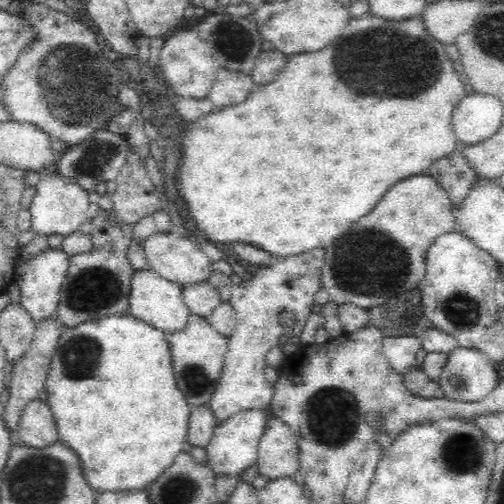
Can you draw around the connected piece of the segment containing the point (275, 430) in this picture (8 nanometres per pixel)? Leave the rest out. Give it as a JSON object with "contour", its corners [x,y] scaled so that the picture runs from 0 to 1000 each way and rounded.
{"contour":[[[542,829],[512,893],[514,944],[536,954],[583,948],[595,937],[593,889],[573,845]]]}

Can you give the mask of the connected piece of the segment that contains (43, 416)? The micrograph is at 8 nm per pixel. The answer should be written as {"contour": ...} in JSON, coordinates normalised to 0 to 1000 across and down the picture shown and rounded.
{"contour":[[[79,794],[52,806],[36,841],[36,865],[52,889],[83,893],[117,875],[99,810]]]}

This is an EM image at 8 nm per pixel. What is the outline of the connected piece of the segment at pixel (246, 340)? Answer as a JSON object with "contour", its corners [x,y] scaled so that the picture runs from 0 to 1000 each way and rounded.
{"contour":[[[623,492],[623,496],[599,504],[593,512],[575,512],[567,518],[554,516],[554,522],[544,528],[532,526],[532,532],[516,536],[512,544],[504,544],[504,550],[498,550],[498,556],[488,560],[488,563],[466,558],[466,575],[452,603],[466,619],[470,647],[464,663],[452,669],[444,718],[440,720],[433,750],[427,754],[429,770],[411,800],[413,812],[419,817],[419,829],[423,829],[419,833],[421,849],[431,849],[440,837],[476,813],[508,806],[536,806],[540,790],[538,766],[522,740],[528,728],[526,706],[532,694],[552,685],[558,667],[563,665],[571,671],[591,667],[601,657],[611,627],[621,617],[627,581],[641,573],[637,534],[643,504],[643,494]]]}

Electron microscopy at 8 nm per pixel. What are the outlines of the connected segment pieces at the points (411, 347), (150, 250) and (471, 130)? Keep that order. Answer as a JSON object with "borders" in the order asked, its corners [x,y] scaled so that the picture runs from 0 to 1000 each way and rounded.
{"borders":[[[[808,667],[792,671],[762,669],[756,696],[776,734],[806,750],[813,730],[825,718],[825,698],[835,688],[829,671]]],[[[339,460],[333,464],[310,464],[296,468],[280,484],[282,506],[290,514],[292,534],[327,552],[327,556],[345,560],[357,571],[369,565],[389,565],[411,558],[421,542],[417,536],[419,516],[389,486],[381,472],[373,472]]],[[[927,177],[899,210],[895,248],[913,280],[944,282],[986,256],[994,246],[994,226],[988,192]]]]}

